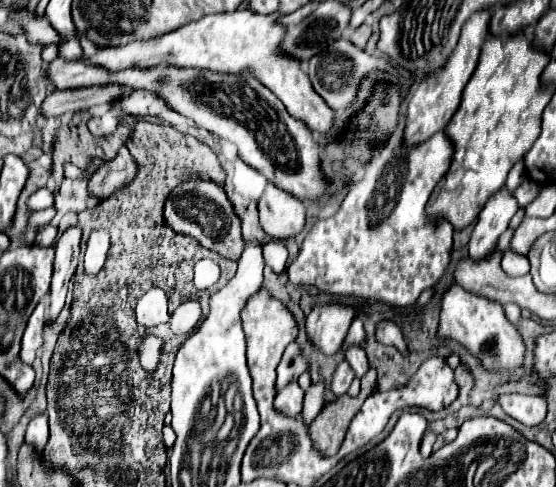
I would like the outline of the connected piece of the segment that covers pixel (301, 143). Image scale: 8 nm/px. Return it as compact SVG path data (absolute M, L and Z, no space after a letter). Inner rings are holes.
M55 59L51 63L45 63L43 71L49 73L57 89L65 89L65 91L55 91L45 99L43 103L45 117L57 117L67 111L75 113L89 109L91 105L109 103L107 113L103 113L101 117L93 117L89 121L89 131L97 137L115 133L117 125L127 115L157 117L161 111L171 107L173 111L191 119L197 127L207 129L209 133L233 143L237 147L239 157L251 167L255 167L257 171L261 171L273 183L259 199L259 219L263 231L277 241L295 237L303 231L305 205L299 199L317 201L325 197L327 181L319 167L321 163L319 145L313 141L311 131L305 129L305 125L301 125L301 121L297 121L295 117L289 117L289 111L275 97L275 93L271 93L263 83L259 83L251 75L209 73L207 69L177 69L173 65L155 65L153 69L121 69L117 73L105 73L101 65L89 65L85 61L65 61L65 59ZM117 85L129 91L131 89L145 89L145 91L131 91L125 97L121 97L125 91Z

